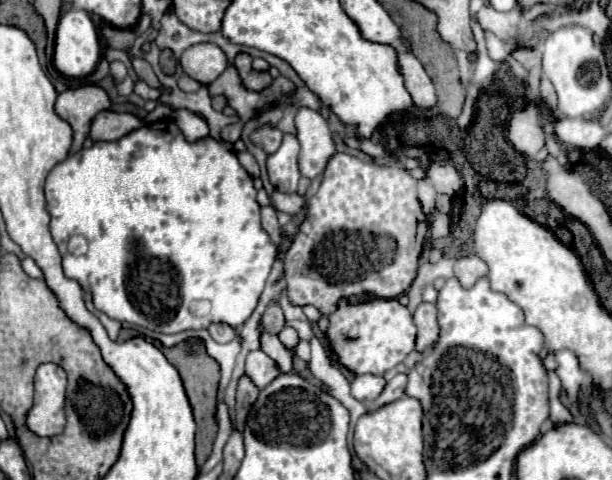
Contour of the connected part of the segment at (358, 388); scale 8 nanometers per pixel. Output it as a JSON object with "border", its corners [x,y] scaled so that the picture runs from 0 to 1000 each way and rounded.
{"border":[[[587,781],[577,790],[574,798],[574,823],[587,835],[613,835],[613,827],[619,827],[619,819],[629,810],[632,794],[626,785],[616,781]]]}

